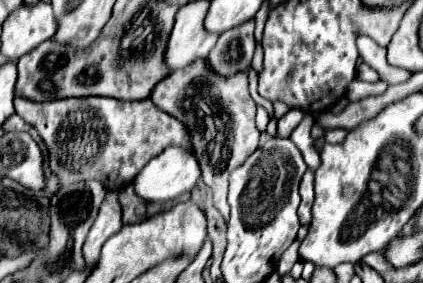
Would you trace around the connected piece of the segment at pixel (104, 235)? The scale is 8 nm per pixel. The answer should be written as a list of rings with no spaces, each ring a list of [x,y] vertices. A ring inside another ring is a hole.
[[[108,190],[106,198],[100,206],[100,214],[84,242],[84,260],[86,264],[94,264],[100,258],[100,250],[104,242],[114,236],[122,228],[122,208],[118,202],[118,192]]]

